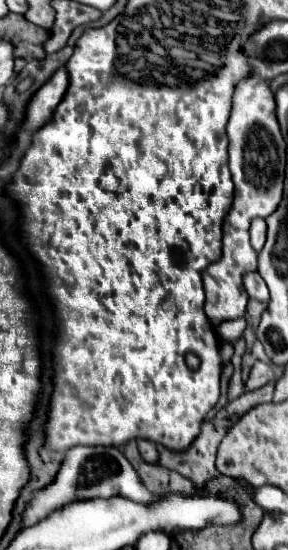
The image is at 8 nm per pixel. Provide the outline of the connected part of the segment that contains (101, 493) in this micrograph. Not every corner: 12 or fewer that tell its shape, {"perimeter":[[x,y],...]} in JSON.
{"perimeter":[[75,446],[33,492],[21,528],[67,504],[149,502],[119,448]]}

